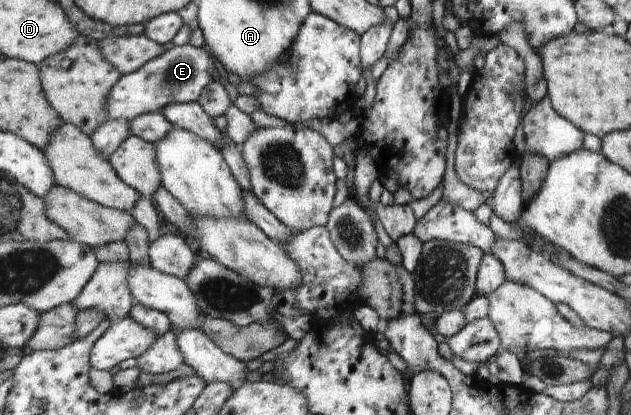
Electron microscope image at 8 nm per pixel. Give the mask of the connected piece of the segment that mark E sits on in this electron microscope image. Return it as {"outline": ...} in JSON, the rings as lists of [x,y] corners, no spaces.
{"outline":[[[191,44],[174,46],[163,52],[161,56],[154,57],[142,65],[137,72],[122,74],[123,81],[115,85],[115,93],[111,94],[111,101],[107,101],[108,119],[126,119],[128,122],[134,120],[137,116],[146,113],[162,112],[165,107],[171,104],[188,104],[198,101],[199,96],[205,91],[205,87],[213,79],[211,72],[215,68],[215,62],[211,53],[204,47],[196,48]]]}

